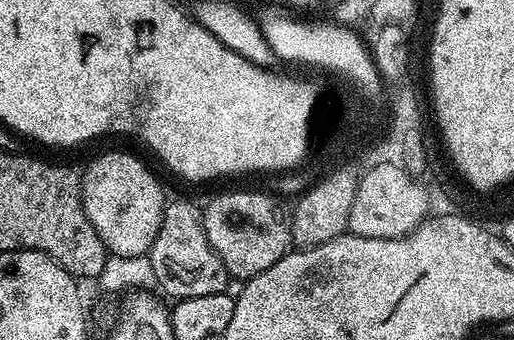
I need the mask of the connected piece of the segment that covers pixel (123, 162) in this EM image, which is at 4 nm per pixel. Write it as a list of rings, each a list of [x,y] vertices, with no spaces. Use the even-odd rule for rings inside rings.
[[[105,152],[86,166],[79,179],[81,205],[91,226],[95,226],[95,234],[99,234],[106,253],[123,258],[149,253],[155,234],[159,234],[167,203],[167,195],[156,174],[129,152]]]

